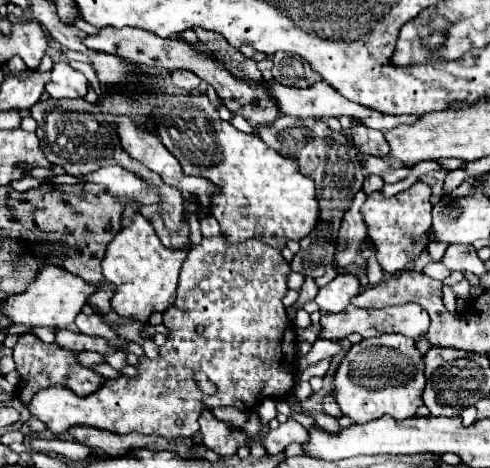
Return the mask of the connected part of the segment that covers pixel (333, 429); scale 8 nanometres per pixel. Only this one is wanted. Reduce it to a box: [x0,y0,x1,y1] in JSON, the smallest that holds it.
[312,414,342,434]

